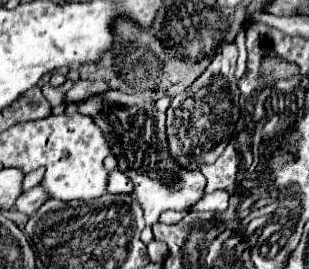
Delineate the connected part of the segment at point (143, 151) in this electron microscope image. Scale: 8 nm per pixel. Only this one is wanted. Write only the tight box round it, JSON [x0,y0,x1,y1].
[66,90,206,226]

